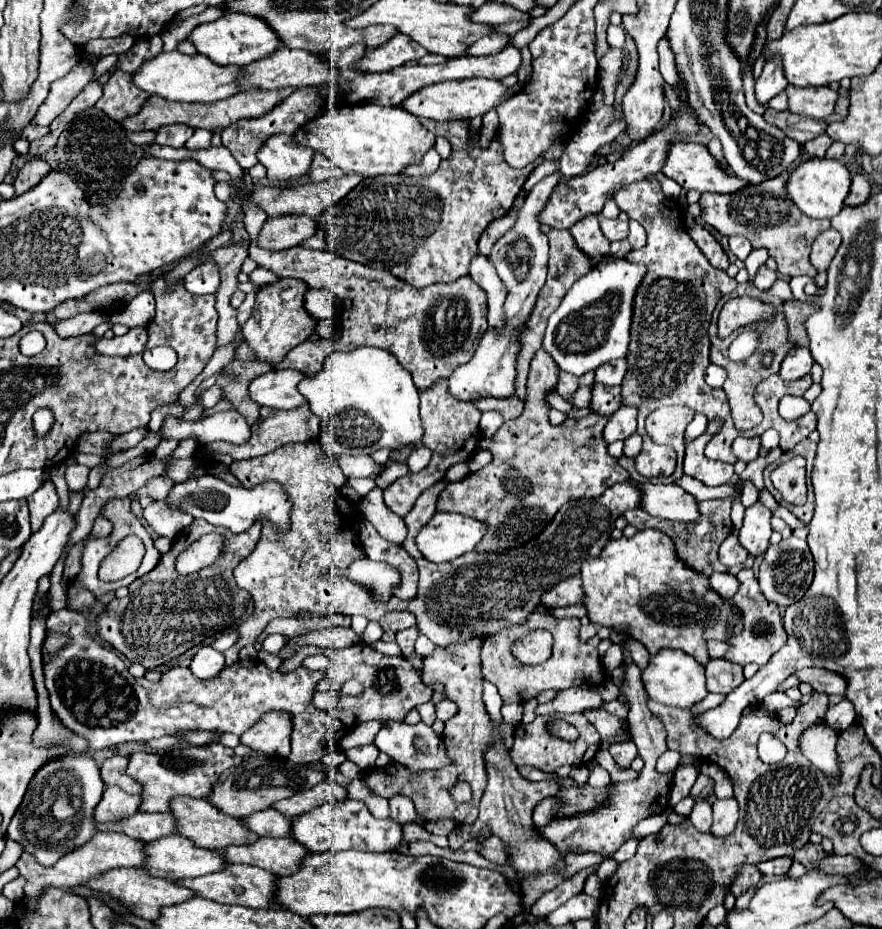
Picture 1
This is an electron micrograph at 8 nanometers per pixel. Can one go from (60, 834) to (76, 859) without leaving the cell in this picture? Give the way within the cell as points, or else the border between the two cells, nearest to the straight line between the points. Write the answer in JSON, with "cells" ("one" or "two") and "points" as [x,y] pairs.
{"cells":"two","points":[[24,851],[33,854],[39,864],[53,865],[61,856],[82,846],[86,841],[92,840],[98,831]]}

